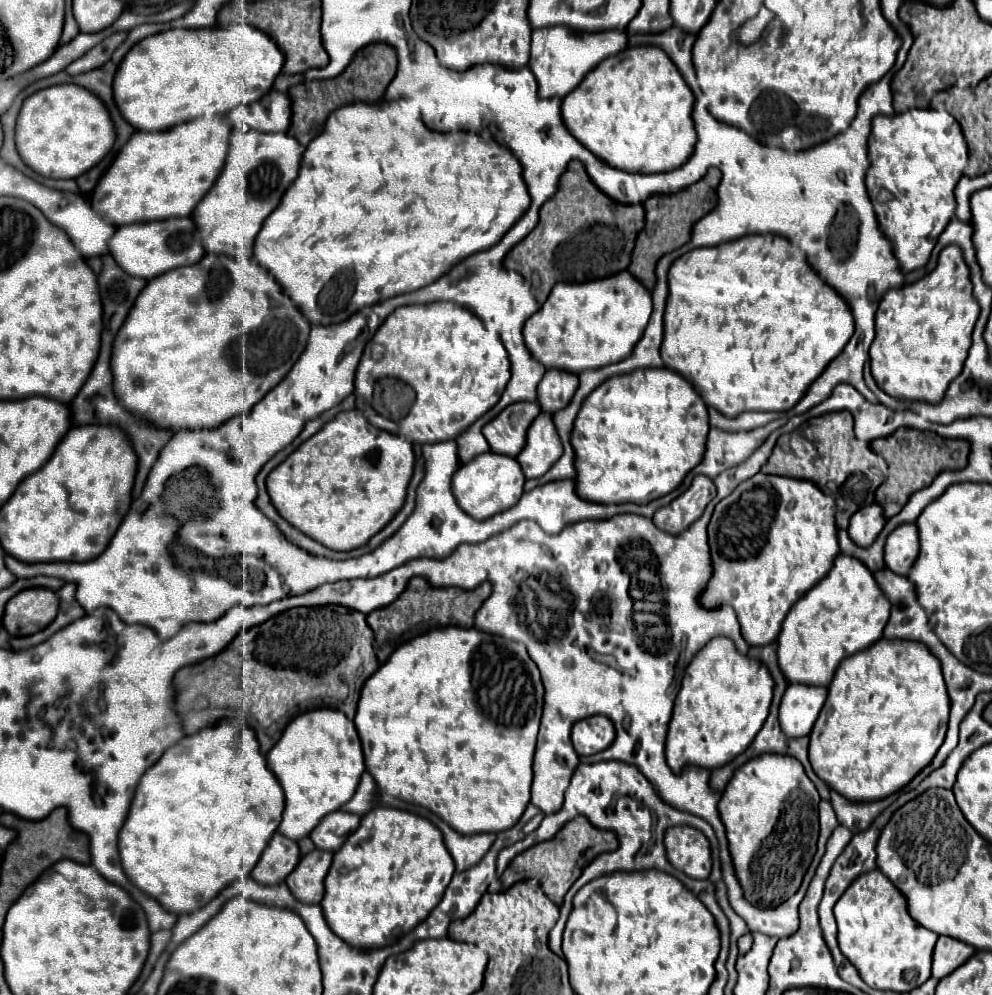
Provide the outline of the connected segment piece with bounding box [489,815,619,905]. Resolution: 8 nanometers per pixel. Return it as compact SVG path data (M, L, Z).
M577 815L573 821L569 821L553 839L549 841L541 841L535 843L533 847L529 847L527 851L519 853L509 867L505 869L505 873L501 877L497 877L491 885L489 891L491 893L501 893L505 889L509 889L513 883L521 881L521 879L537 879L545 891L545 895L549 895L549 899L553 899L553 903L561 905L565 893L571 889L571 885L579 879L581 871L601 853L607 851L615 851L619 847L617 835L613 831L603 831L597 829L589 823L589 819L585 819L583 815Z

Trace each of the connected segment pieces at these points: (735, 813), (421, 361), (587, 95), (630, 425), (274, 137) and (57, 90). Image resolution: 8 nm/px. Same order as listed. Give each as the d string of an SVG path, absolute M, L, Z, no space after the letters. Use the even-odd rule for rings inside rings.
M765 753L755 759L749 759L733 773L733 779L727 783L723 797L719 801L719 813L727 829L729 851L731 851L741 887L745 891L745 899L751 901L755 907L761 907L761 909L777 907L799 889L803 875L817 851L819 801L821 797L813 781L807 777L801 763L791 755Z
M449 301L397 307L377 329L371 343L383 343L387 353L381 361L373 361L369 355L371 345L367 345L355 375L357 409L361 409L379 429L411 439L413 443L455 439L461 429L465 431L469 425L473 425L501 399L501 393L511 379L509 357L499 333L489 329L469 309Z
M639 45L639 47L627 47L625 51L621 51L619 55L613 55L605 61L601 61L593 71L589 71L589 75L579 83L577 89L573 89L565 99L563 99L563 107L561 107L561 113L563 113L563 121L567 125L567 129L587 147L591 149L595 155L603 157L607 163L611 163L613 167L617 169L623 169L623 171L629 171L629 173L661 173L661 171L669 171L669 169L677 169L681 167L689 155L693 153L695 149L695 143L697 143L697 131L695 131L695 123L693 123L693 103L695 103L695 95L693 91L689 89L689 85L685 83L683 75L679 73L677 65L669 59L669 55L659 49L659 47L653 47L653 45Z
M649 367L649 369L635 369L633 373L627 375L617 375L617 377L609 377L605 383L601 383L583 403L577 421L575 421L575 429L571 435L571 443L577 451L577 491L581 491L581 495L585 495L585 499L593 499L595 503L649 503L657 497L663 497L667 493L671 493L673 489L677 489L681 485L681 481L685 479L685 475L703 459L705 453L705 443L707 443L707 433L709 433L709 415L707 415L707 405L701 397L701 393L677 371L667 369L667 367Z
M233 129L225 167L209 195L205 195L193 211L207 253L223 253L239 261L251 261L255 237L261 231L263 221L277 209L283 193L295 181L303 153L305 147L287 133Z
M53 85L25 99L15 129L17 151L39 175L75 179L95 167L115 143L115 125L105 103L85 87Z

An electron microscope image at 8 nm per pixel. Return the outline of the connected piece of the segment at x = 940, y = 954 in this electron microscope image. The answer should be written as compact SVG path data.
M939 935L937 945L933 949L933 977L943 979L945 975L951 975L973 953L975 947L971 947L969 943L963 943L947 935Z

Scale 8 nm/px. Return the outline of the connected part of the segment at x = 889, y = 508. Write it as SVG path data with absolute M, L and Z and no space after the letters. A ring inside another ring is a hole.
M901 427L895 433L891 433L889 437L881 437L881 439L871 441L871 447L875 453L885 457L889 463L889 473L887 473L883 485L875 493L875 499L885 509L887 519L897 515L915 491L931 485L931 481L941 471L963 469L967 465L967 457L969 457L969 441L965 441L965 439L941 439L935 433L923 433L919 429L909 429L909 427ZM937 445L943 445L949 451L951 461L937 461Z

